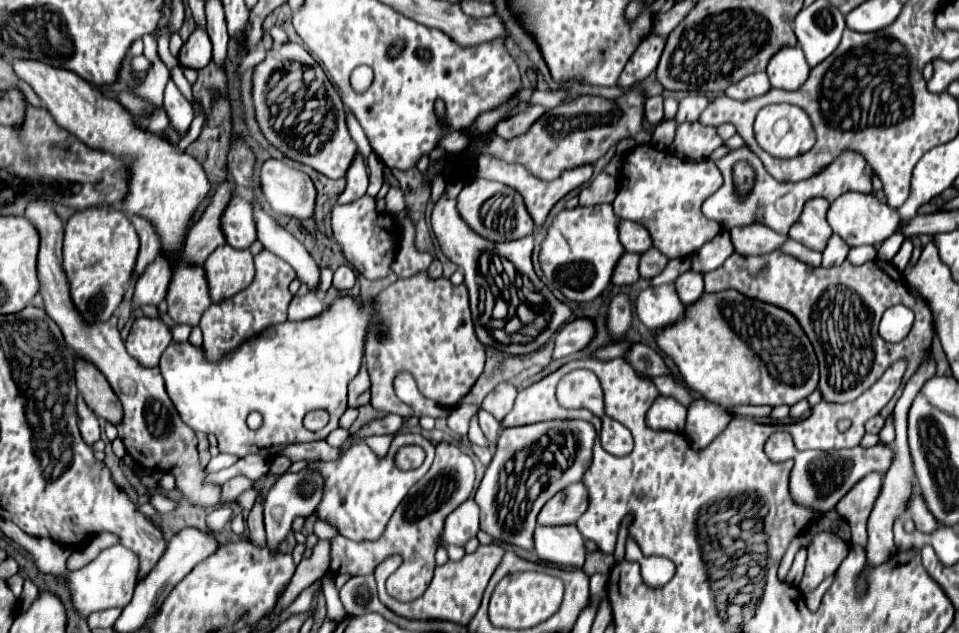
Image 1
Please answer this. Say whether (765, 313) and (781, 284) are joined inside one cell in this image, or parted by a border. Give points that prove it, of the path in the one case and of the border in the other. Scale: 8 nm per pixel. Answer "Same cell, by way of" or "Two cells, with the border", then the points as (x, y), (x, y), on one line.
Two cells, with the border (715, 293), (728, 289), (738, 290), (749, 298), (762, 300), (769, 304), (776, 304), (792, 312), (796, 315), (805, 334), (812, 342)

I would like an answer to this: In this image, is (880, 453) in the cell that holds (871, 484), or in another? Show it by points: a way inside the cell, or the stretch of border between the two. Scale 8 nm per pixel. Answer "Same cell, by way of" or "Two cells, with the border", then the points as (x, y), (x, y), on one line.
Two cells, with the border (836, 507), (841, 498), (867, 474), (878, 472), (883, 476)

